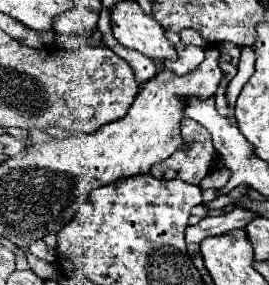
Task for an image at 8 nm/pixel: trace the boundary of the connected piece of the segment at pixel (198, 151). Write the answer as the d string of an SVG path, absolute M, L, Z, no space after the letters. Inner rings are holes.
M184 118L184 136L192 140L192 148L188 148L188 152L176 152L176 156L170 156L164 164L156 164L150 172L154 178L180 178L198 185L212 172L216 150L212 148L210 132L194 120Z

